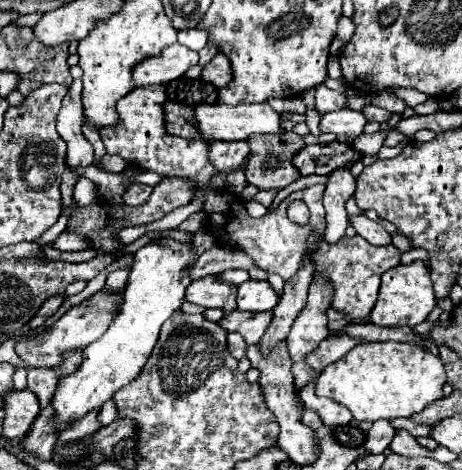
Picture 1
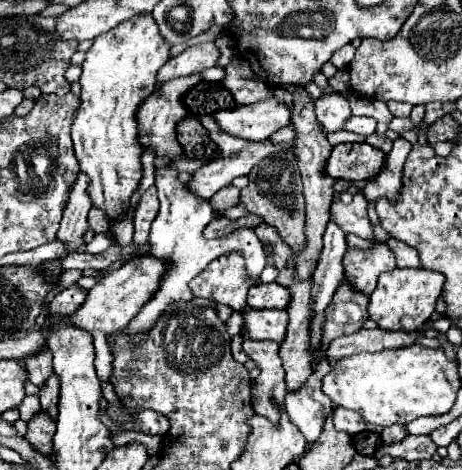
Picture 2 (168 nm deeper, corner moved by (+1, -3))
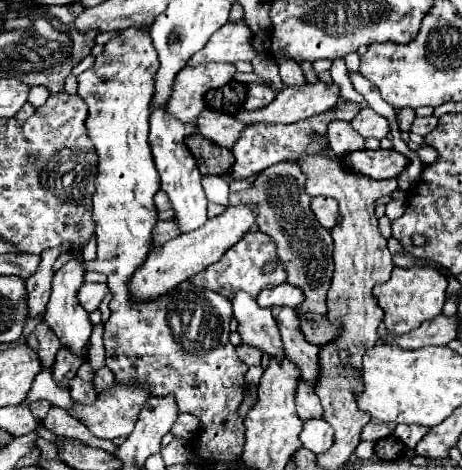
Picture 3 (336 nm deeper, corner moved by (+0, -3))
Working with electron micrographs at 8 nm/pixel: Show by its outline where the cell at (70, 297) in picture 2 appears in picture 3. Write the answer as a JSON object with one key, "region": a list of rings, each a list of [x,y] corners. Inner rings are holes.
{"region":[[[83,284],[83,288],[79,288],[77,292],[77,300],[87,312],[93,312],[97,310],[99,302],[103,300],[107,292],[109,292],[107,284]]]}

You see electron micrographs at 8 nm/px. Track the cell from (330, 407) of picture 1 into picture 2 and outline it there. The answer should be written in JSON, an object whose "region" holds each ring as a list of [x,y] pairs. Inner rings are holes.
{"region":[[[346,408],[334,410],[334,426],[338,430],[348,432],[348,434],[360,434],[360,432],[368,430],[364,418],[358,412],[352,412],[352,410],[346,410]]]}

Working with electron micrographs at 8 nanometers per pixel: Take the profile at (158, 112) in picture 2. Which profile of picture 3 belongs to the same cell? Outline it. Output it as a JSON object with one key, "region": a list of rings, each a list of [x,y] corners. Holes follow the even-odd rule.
{"region":[[[199,64],[199,66],[187,66],[183,68],[177,76],[175,76],[175,82],[173,82],[173,88],[171,88],[171,96],[165,104],[165,110],[175,116],[177,120],[181,120],[183,124],[195,124],[197,122],[197,116],[199,112],[205,108],[205,94],[207,90],[211,88],[221,88],[225,86],[231,76],[235,74],[235,66],[233,64]]]}

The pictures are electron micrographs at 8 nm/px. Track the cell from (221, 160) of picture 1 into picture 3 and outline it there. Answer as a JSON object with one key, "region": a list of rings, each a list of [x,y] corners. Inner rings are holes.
{"region":[[[209,108],[199,114],[197,128],[205,138],[209,138],[215,144],[225,146],[225,148],[233,148],[233,144],[239,140],[241,132],[245,130],[245,126],[241,122],[237,122],[233,116],[221,114],[221,112],[215,112]]]}

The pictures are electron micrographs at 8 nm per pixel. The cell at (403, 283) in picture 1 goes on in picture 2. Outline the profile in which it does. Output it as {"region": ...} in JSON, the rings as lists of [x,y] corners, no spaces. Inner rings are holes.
{"region":[[[394,268],[392,272],[386,272],[378,276],[376,290],[370,296],[368,314],[370,318],[384,330],[406,330],[412,332],[418,326],[422,326],[434,312],[436,300],[442,292],[444,276],[434,270],[424,268]]]}

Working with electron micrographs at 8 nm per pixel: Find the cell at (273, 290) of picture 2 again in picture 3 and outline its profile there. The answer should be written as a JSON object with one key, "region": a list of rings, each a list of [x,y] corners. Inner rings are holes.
{"region":[[[279,284],[275,288],[267,288],[263,292],[259,292],[257,296],[257,304],[263,308],[271,308],[271,306],[289,306],[289,308],[297,308],[303,302],[303,292],[291,284]]]}

